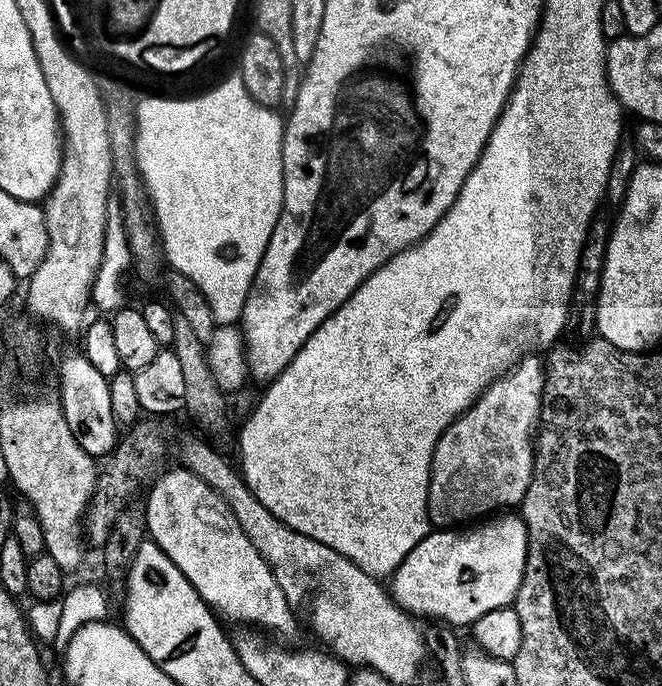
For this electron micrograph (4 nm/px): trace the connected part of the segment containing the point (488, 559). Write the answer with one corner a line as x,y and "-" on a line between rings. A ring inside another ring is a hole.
500,514
495,518
485,519
488,520
485,524
480,524
477,528
464,528
461,532
429,531
392,573
392,599
413,617
433,616
434,619
445,620
448,624
464,626
471,626
478,618
482,618
482,614
490,614
490,610
509,607
518,594
528,561
528,527
524,524
523,515
508,515
512,514

